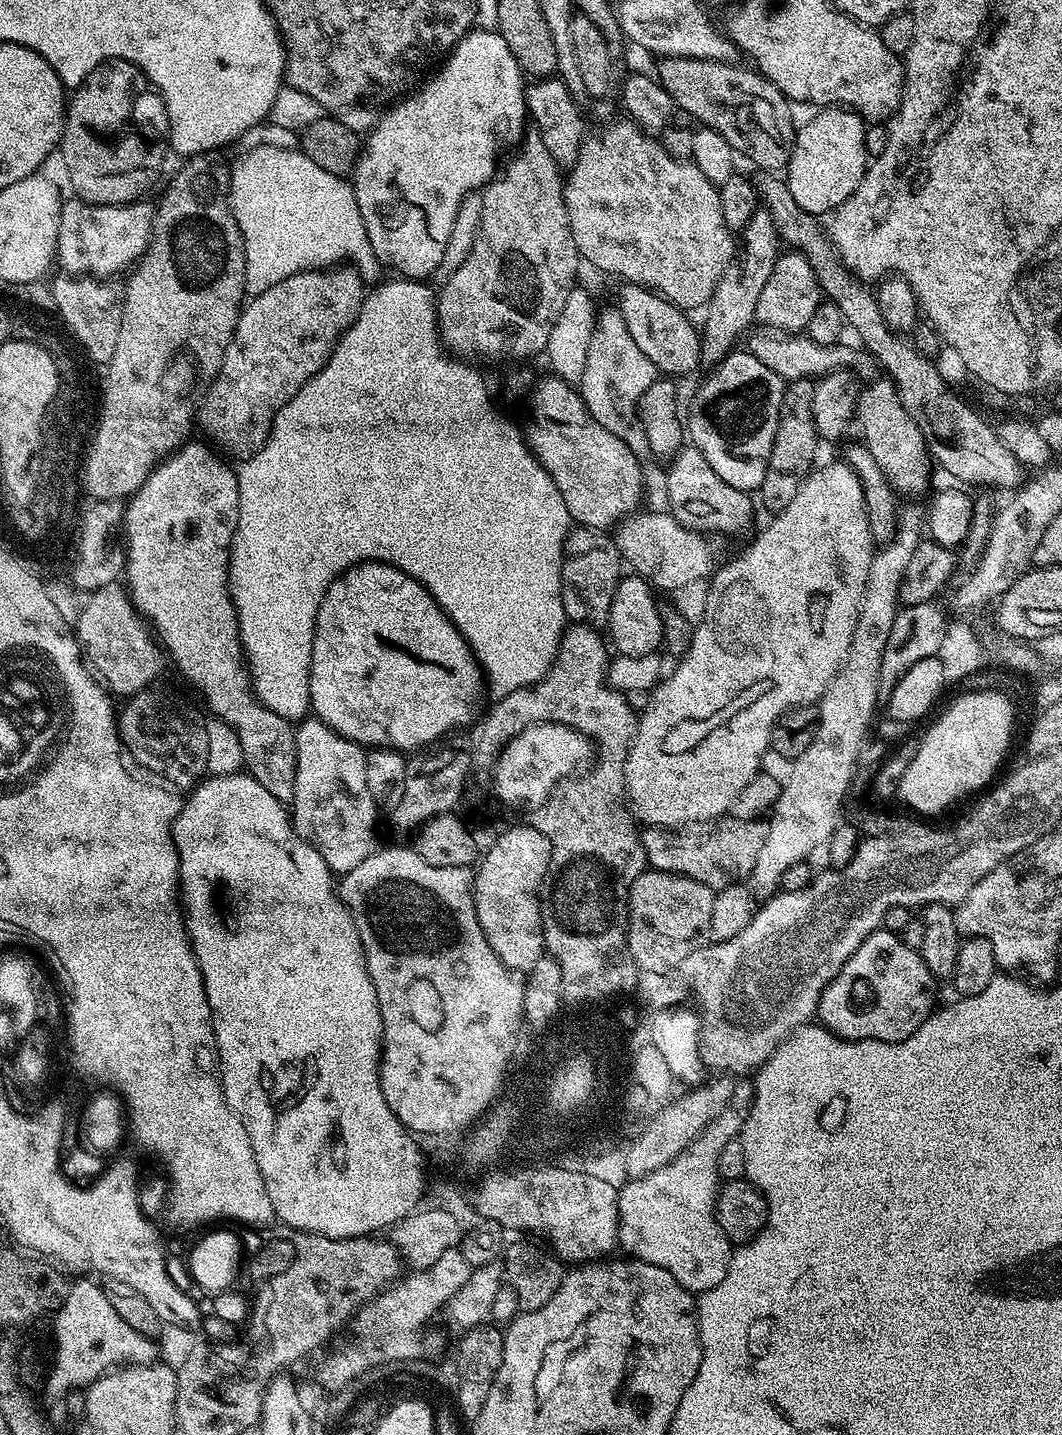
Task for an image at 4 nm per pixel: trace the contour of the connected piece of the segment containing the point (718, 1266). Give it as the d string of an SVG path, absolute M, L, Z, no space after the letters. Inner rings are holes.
M729 1106L707 1124L700 1136L678 1158L674 1158L666 1166L644 1176L629 1179L625 1188L619 1189L620 1198L620 1239L619 1247L625 1248L629 1257L645 1260L654 1266L662 1266L674 1274L676 1281L687 1292L699 1294L718 1286L722 1278L726 1278L726 1270L730 1266L730 1258L734 1245L726 1233L719 1228L715 1218L715 1202L718 1185L721 1183L718 1174L718 1154L722 1154L722 1146L726 1142L737 1139L744 1126L745 1113L739 1112L735 1106Z

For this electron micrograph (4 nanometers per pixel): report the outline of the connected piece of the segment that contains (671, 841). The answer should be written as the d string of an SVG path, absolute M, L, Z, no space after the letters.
M725 814L719 820L709 820L683 830L648 826L640 832L640 841L648 863L655 871L694 878L710 889L719 890L751 877L767 833L768 826L763 819L739 820Z

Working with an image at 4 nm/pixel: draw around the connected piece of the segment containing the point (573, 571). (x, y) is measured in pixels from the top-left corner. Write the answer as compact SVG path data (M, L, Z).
M576 526L564 543L562 606L569 621L589 626L607 625L610 606L622 579L622 559L615 539L599 528Z

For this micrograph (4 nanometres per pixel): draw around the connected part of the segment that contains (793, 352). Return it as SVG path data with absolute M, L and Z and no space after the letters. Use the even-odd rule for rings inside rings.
M771 330L756 331L747 337L749 340L746 344L746 351L754 358L758 358L758 362L762 362L762 366L774 370L774 374L778 374L780 379L785 382L798 379L811 380L841 370L851 370L860 378L863 376L872 378L877 375L876 361L859 347L851 348L847 342L822 346L822 342L814 342L807 334L781 334Z

